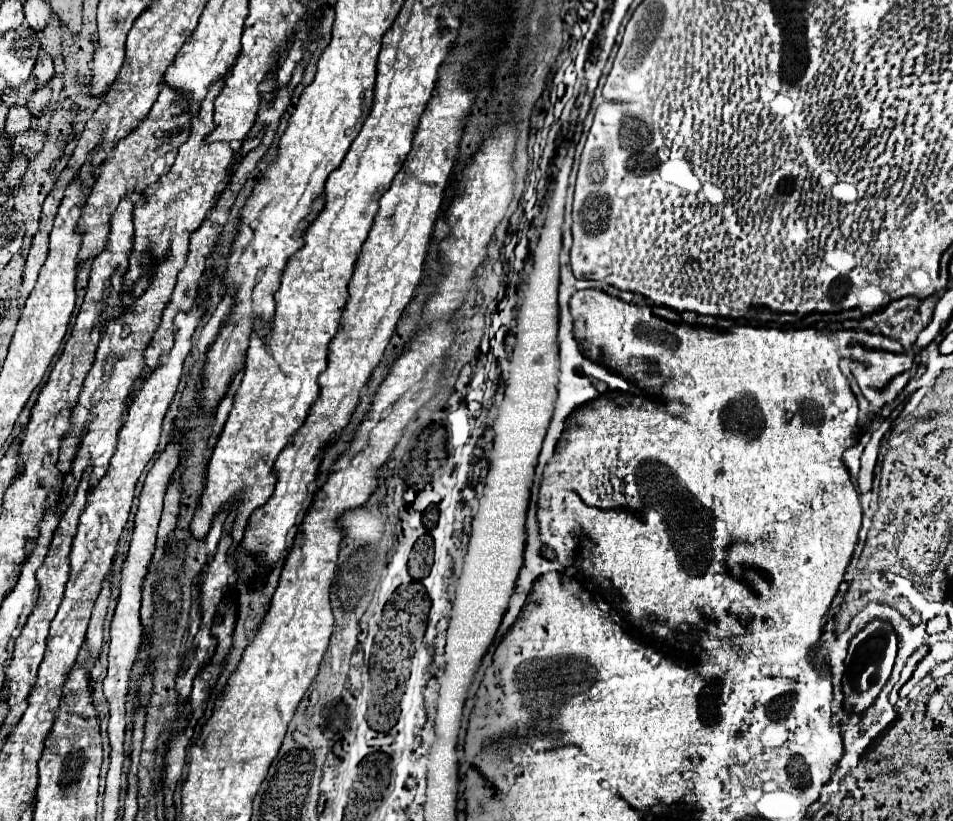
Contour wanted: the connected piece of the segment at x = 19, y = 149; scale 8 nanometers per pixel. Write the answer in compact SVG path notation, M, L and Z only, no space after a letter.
M29 130L25 134L17 134L13 138L13 154L21 154L25 158L33 158L45 142L45 134L39 130Z

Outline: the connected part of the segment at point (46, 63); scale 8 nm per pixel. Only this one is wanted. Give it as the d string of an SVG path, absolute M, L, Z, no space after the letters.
M41 54L37 58L37 64L33 68L33 74L37 78L37 88L41 88L43 84L47 84L51 78L53 78L53 62L47 54Z

